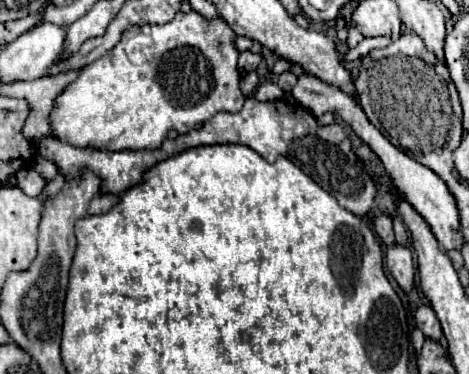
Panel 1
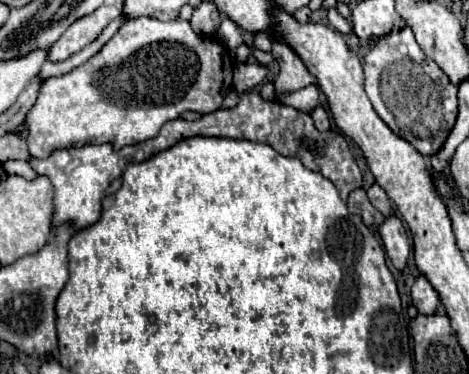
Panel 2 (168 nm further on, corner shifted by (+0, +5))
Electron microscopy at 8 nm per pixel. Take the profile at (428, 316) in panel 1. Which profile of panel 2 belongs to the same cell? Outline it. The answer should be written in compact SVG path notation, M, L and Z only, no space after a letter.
M418 277L416 283L412 285L412 303L418 309L418 313L424 313L424 315L432 315L438 311L438 303L440 303L438 293L424 277Z

